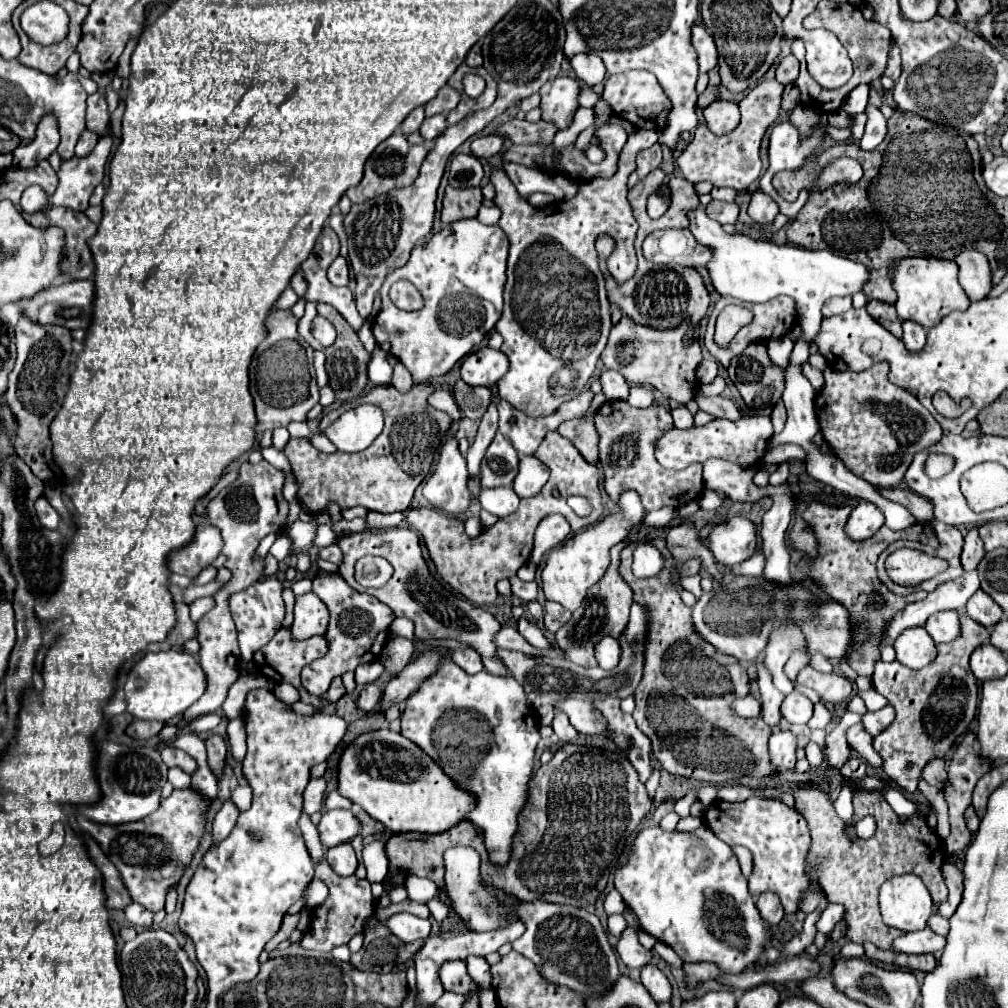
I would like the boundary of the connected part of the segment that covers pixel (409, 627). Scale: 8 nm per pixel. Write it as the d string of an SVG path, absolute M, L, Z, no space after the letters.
M407 618L395 619L389 628L389 637L414 639L414 623Z

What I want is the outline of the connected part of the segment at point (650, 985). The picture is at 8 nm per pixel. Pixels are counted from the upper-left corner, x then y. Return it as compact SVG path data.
M649 964L641 970L641 984L647 988L647 992L651 994L651 998L657 1004L671 1002L671 984L669 984L667 976L653 964Z

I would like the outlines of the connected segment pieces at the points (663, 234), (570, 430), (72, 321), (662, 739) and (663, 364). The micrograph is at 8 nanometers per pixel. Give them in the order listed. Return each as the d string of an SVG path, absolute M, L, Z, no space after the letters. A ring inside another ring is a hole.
M657 230L643 242L643 256L655 264L683 264L703 268L711 254L699 246L689 230Z
M595 394L587 414L583 418L575 418L575 420L567 420L559 426L559 432L569 438L575 448L581 452L581 456L591 462L591 464L597 464L599 460L599 450L597 450L597 444L599 444L599 434L595 430L595 422L593 422L593 416L595 416L595 410L605 402L605 396L603 394Z
M73 280L73 282L63 282L59 286L49 286L35 294L33 298L21 300L21 314L27 314L31 322L41 322L41 324L57 324L69 330L75 328L87 328L91 322L91 304L93 304L93 282L89 280Z
M653 538L653 540L643 540L643 542L633 542L633 544L625 546L623 552L621 552L621 566L619 566L619 574L621 574L623 580L633 588L635 602L639 602L639 604L643 604L643 606L649 608L649 640L647 640L647 650L645 650L645 670L643 670L643 680L641 680L641 684L639 684L637 690L635 690L637 708L635 708L635 712L633 712L633 718L635 718L639 730L651 740L653 756L655 756L655 758L659 760L659 764L661 764L667 772L671 772L671 774L689 776L689 778L695 778L695 780L707 782L707 784L709 784L709 782L719 782L719 784L723 784L723 782L727 782L727 778L771 780L771 778L775 776L775 772L777 772L777 768L771 766L771 756L769 756L769 750L767 750L767 740L769 740L769 736L771 736L771 726L767 726L763 718L743 718L743 716L739 716L739 714L733 710L733 700L735 700L735 698L745 698L745 696L749 694L749 676L747 676L747 672L739 666L739 662L737 662L735 658L729 658L729 656L725 656L725 654L719 654L711 644L703 642L703 638L693 630L693 626L691 626L691 608L687 608L687 606L681 602L679 592L677 592L677 578L675 578L675 576L671 574L671 570L669 570L671 564L673 564L673 560L671 560L671 554L669 554L669 550L667 550L667 546L665 546L665 538ZM643 542L653 544L653 546L661 552L661 556L667 558L667 564L665 564L665 568L661 570L661 574L657 574L657 576L653 576L653 578L645 578L645 580L633 576L633 572L631 572L633 552L635 552L635 548L641 546Z
M621 318L619 324L615 324L611 328L611 334L609 334L609 342L601 354L601 362L605 364L605 368L613 368L617 372L621 372L625 376L627 382L631 384L645 384L645 386L653 386L657 392L661 392L665 398L673 398L677 402L689 402L695 394L695 388L697 388L697 382L695 382L695 370L701 362L701 348L699 348L699 342L695 338L695 342L689 346L689 348L683 348L683 336L685 336L685 330L687 330L687 322L683 322L679 328L675 330L653 330L649 326L641 326L641 324L635 324L631 318Z

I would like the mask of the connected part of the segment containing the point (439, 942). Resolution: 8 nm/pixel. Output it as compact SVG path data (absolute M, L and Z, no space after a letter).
M515 918L507 928L497 930L497 932L485 932L485 934L471 934L471 932L461 932L461 934L437 934L437 936L429 936L425 940L425 944L415 952L413 960L415 960L415 968L417 968L417 990L423 1002L433 1004L437 998L441 998L443 984L439 978L439 970L441 964L449 962L449 960L465 960L467 954L479 954L479 956L487 956L489 952L497 952L503 944L507 942L515 942L521 934L523 934L525 926L523 920Z

